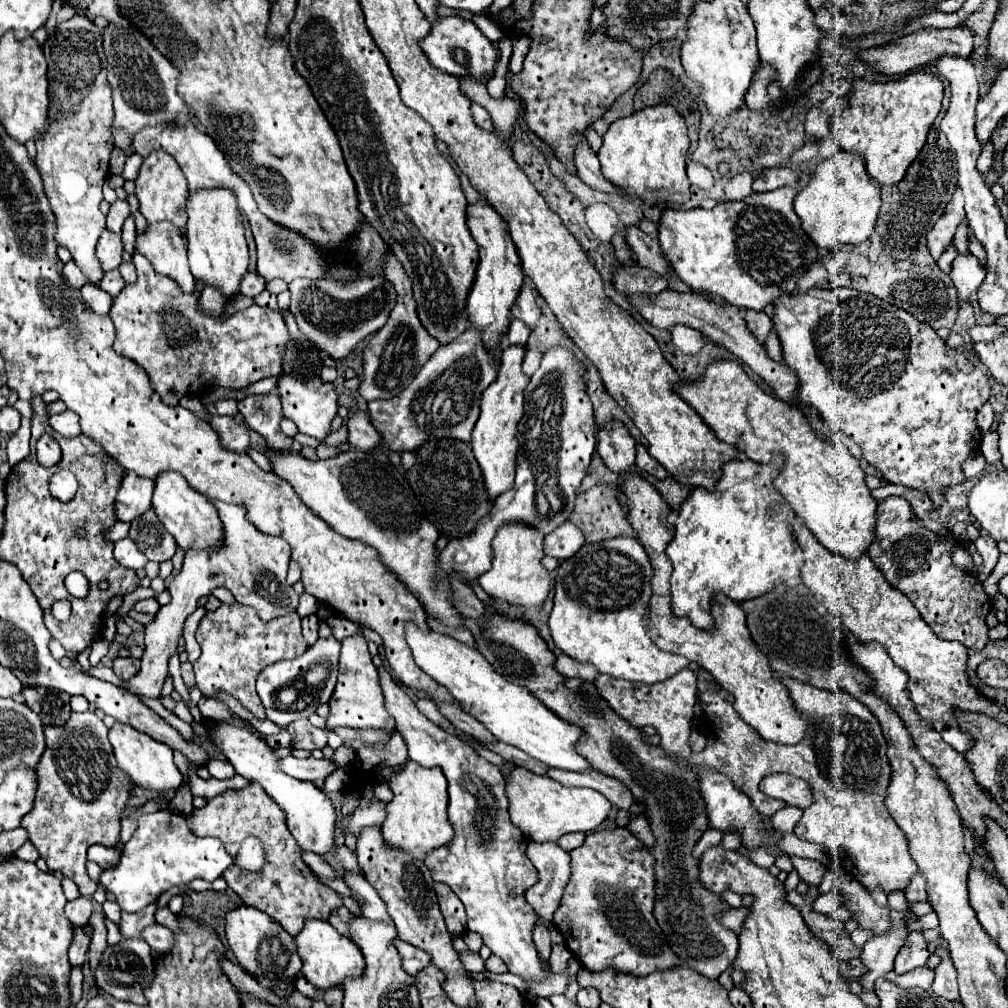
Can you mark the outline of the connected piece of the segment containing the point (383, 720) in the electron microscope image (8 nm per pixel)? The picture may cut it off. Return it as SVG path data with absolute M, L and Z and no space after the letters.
M361 635L347 637L341 643L341 657L339 657L339 679L335 685L335 693L329 701L331 713L327 717L327 729L333 731L337 727L349 729L373 729L373 731L393 731L395 721L389 717L385 709L385 697L379 683L379 673L371 663L371 655L367 651L367 641Z

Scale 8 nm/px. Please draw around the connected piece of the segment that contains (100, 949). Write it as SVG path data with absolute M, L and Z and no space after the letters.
M93 913L89 925L93 927L93 937L91 937L91 945L89 945L89 965L91 965L91 973L93 976L97 971L97 965L101 965L102 955L107 944L107 929L105 926L105 917L101 913Z

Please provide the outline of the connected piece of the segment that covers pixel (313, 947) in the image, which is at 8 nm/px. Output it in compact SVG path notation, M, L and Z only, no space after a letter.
M311 919L305 923L301 933L295 937L297 941L297 951L303 961L303 975L305 979L315 985L321 991L333 989L333 987L343 987L345 979L357 979L365 973L365 959L361 949L347 937L343 937L337 929L333 929L327 921Z

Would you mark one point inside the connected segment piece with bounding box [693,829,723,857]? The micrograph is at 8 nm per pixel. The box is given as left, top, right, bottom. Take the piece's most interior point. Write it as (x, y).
(711, 837)

